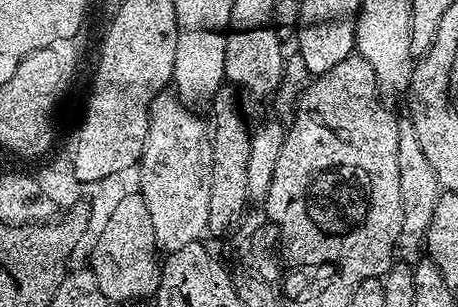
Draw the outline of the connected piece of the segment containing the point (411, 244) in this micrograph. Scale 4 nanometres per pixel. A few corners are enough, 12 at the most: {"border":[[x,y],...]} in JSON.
{"border":[[410,117],[398,123],[400,262],[420,261],[441,187]]}

